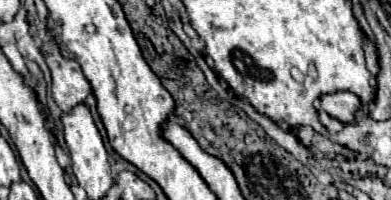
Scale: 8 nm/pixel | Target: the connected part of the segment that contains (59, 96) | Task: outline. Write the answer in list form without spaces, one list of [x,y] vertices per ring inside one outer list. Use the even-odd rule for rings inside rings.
[[[56,43],[48,45],[48,49],[50,51],[44,51],[44,57],[52,71],[54,101],[64,113],[70,113],[70,109],[86,101],[86,97],[92,93],[92,87],[82,73],[82,67],[76,61],[62,57]]]

